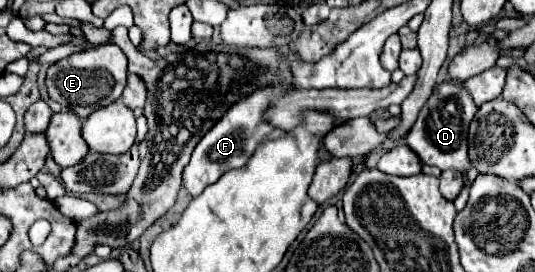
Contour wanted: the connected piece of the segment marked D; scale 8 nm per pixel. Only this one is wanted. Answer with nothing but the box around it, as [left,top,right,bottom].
[405,80,477,210]

